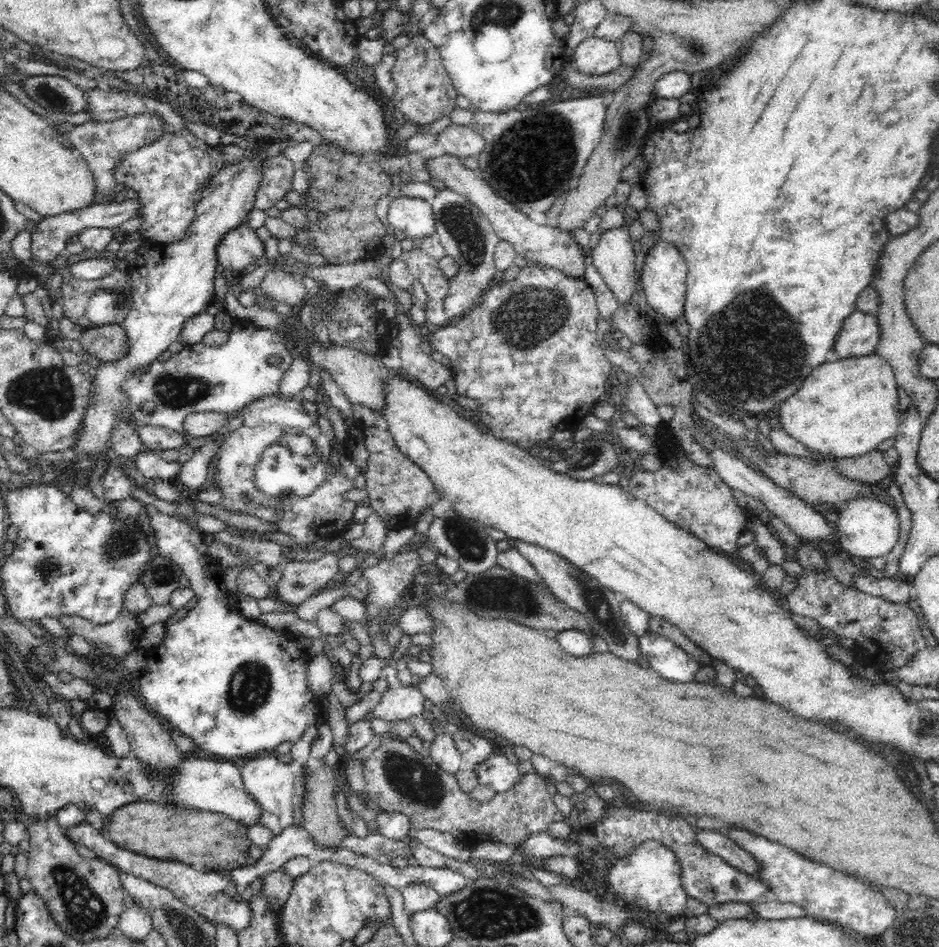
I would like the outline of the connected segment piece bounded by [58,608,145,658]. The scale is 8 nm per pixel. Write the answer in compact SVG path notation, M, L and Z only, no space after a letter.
M122 608L122 613L114 621L107 625L97 625L85 618L70 615L58 616L59 622L73 635L80 635L85 638L101 654L112 656L112 658L124 658L139 645L139 638L145 631L138 623L138 616Z

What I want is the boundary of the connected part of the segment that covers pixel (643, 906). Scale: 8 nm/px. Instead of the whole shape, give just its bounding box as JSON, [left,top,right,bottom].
[606,840,690,919]

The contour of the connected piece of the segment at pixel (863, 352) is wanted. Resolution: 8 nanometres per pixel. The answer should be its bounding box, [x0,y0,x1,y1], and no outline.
[828,310,882,361]

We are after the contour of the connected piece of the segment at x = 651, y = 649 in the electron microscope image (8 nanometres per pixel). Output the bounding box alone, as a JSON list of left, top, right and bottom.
[639,632,701,683]

